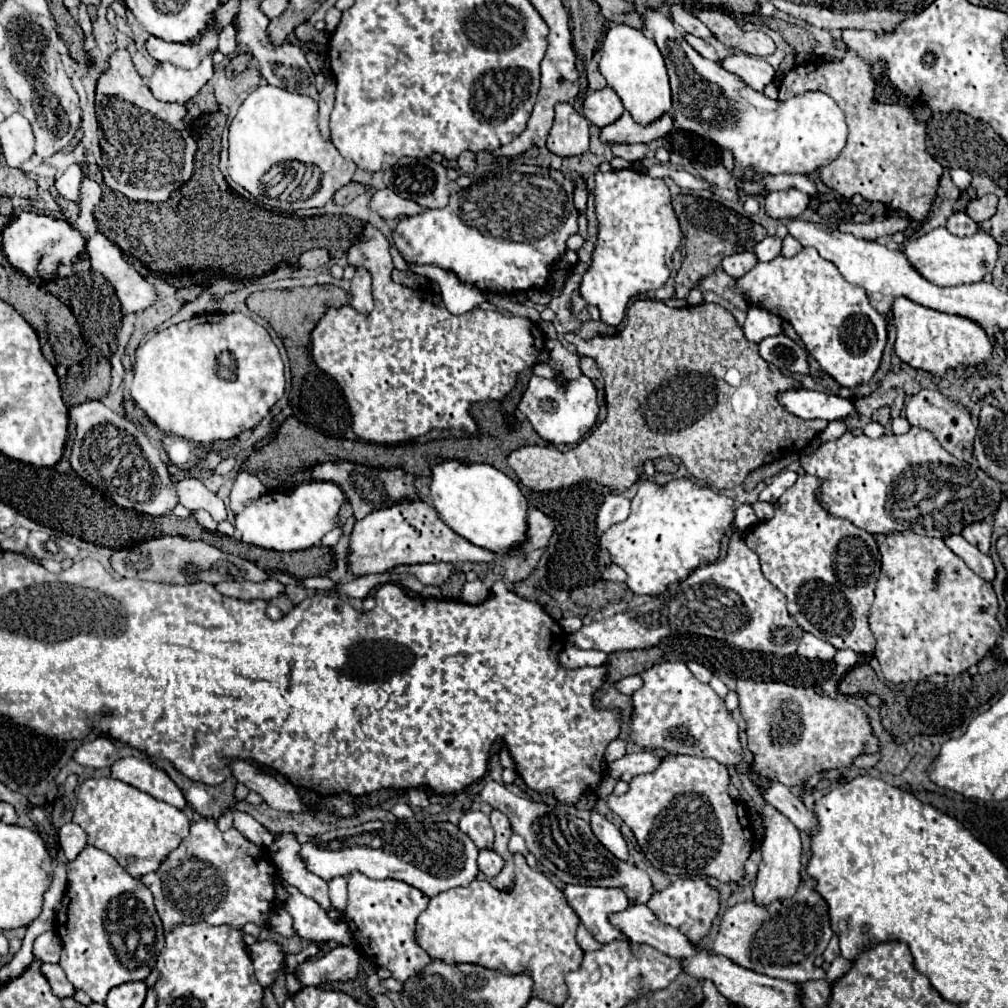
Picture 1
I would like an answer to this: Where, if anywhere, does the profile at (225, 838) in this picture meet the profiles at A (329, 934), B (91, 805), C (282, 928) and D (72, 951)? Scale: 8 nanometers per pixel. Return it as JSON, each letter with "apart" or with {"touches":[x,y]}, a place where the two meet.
{"A":{"touches":[275,891]},"B":{"touches":[169,852]},"C":{"touches":[267,920]},"D":{"touches":[153,904]}}

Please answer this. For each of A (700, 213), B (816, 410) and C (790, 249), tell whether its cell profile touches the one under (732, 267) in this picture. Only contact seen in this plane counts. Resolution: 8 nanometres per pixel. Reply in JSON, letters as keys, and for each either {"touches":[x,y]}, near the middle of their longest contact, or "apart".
{"A":{"touches":[734,253]},"B":"apart","C":"apart"}

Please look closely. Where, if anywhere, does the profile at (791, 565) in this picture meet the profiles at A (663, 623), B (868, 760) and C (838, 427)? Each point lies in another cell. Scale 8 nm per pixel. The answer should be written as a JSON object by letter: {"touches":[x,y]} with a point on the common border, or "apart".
{"A":{"touches":[772,583]},"B":"apart","C":"apart"}

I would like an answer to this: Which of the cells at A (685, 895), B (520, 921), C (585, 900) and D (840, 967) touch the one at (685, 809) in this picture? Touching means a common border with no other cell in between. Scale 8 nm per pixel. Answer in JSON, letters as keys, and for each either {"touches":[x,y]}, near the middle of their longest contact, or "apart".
{"A":{"touches":[693,875]},"B":"apart","C":"apart","D":"apart"}

